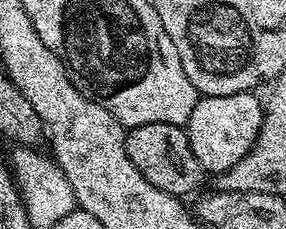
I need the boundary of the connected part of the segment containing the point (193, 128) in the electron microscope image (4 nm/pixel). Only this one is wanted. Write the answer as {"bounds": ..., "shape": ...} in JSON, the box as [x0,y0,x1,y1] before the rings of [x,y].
{"bounds":[186,91,264,174],"shape":[[[250,91],[225,96],[200,96],[197,99],[194,110],[190,110],[186,131],[190,150],[194,150],[194,158],[198,158],[205,173],[223,174],[234,166],[234,162],[242,162],[254,146],[264,117],[261,97],[256,95],[255,91]]]}

